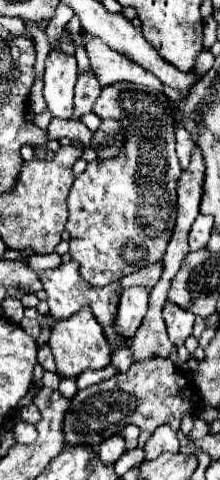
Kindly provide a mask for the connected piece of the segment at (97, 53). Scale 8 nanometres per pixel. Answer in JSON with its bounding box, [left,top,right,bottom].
[85,33,163,89]

